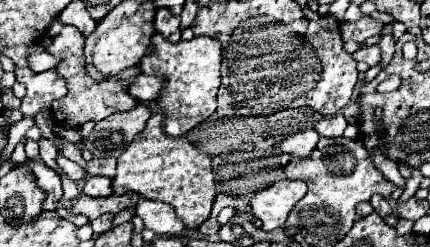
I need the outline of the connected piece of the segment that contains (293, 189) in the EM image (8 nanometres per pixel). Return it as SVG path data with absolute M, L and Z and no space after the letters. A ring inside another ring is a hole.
M277 181L251 197L251 213L261 221L265 231L285 227L291 209L299 199L305 197L305 193L307 185L303 181Z

